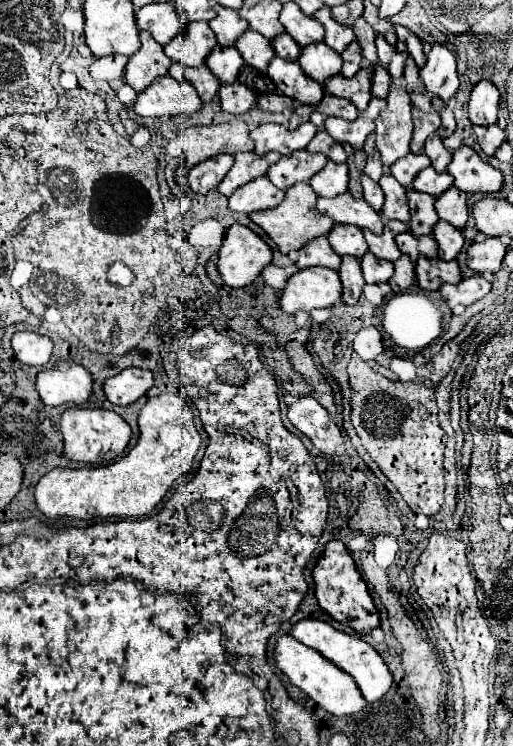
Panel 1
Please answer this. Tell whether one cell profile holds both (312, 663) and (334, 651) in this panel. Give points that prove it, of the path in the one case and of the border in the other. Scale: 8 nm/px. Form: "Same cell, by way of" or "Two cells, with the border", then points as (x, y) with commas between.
Two cells, with the border (288, 633), (298, 642), (304, 644), (304, 646), (313, 648), (326, 660), (330, 660), (335, 667), (341, 668), (346, 674), (352, 676), (368, 704)

